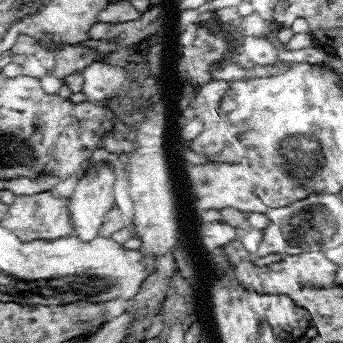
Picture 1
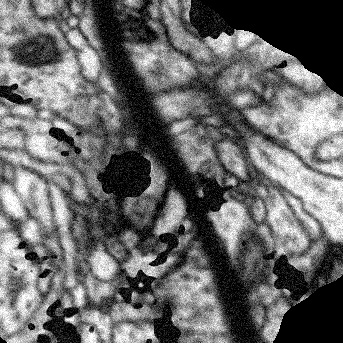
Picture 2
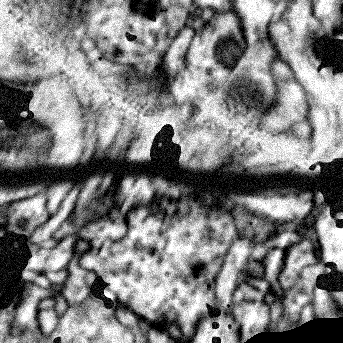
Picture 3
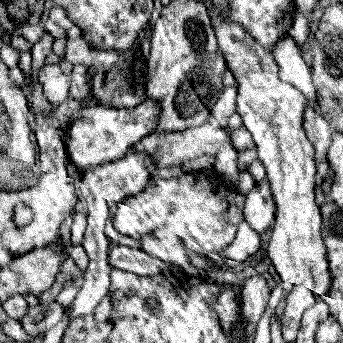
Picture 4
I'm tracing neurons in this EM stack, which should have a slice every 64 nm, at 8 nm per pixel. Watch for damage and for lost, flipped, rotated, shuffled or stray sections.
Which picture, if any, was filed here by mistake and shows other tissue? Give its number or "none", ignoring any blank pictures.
none

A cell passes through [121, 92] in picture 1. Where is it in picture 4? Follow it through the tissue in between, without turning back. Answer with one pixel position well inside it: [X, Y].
[56, 85]

